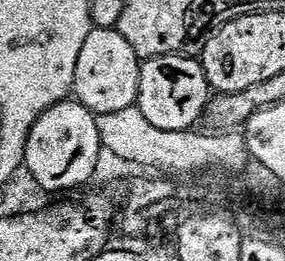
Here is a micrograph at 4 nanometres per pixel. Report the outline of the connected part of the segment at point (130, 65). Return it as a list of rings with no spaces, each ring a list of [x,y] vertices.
[[[94,28],[82,46],[82,56],[78,58],[76,69],[76,85],[74,94],[93,114],[103,116],[110,112],[122,112],[126,108],[137,105],[140,101],[140,67],[142,59],[136,49],[120,34],[116,28]]]

